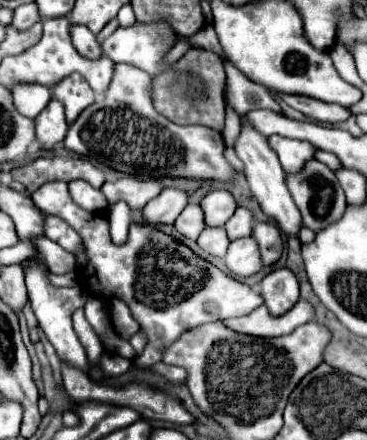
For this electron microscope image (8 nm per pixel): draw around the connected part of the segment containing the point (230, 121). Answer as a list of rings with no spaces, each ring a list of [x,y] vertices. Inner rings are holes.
[[[224,89],[223,96],[225,99],[225,127],[222,136],[227,147],[233,147],[241,131],[241,118],[234,112],[226,100]]]

